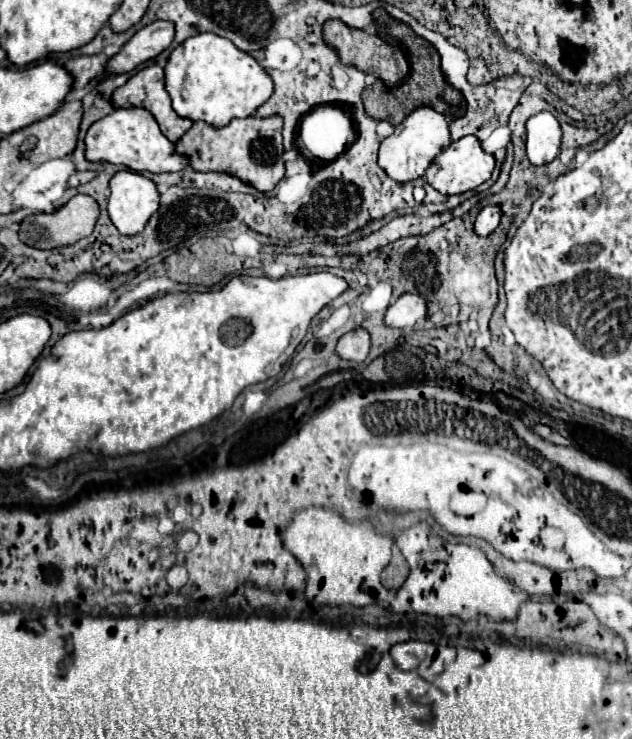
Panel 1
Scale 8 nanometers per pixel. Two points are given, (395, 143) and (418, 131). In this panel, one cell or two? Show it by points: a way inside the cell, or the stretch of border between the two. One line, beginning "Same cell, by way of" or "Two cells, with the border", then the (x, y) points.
Same cell, by way of (406, 140)

